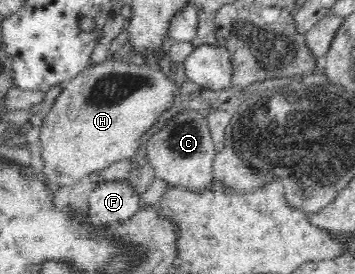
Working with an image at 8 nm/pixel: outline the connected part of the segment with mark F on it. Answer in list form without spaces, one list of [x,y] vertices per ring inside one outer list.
[[[98,179],[96,188],[89,196],[90,223],[112,230],[127,222],[140,210],[140,196],[129,182],[106,182]]]

